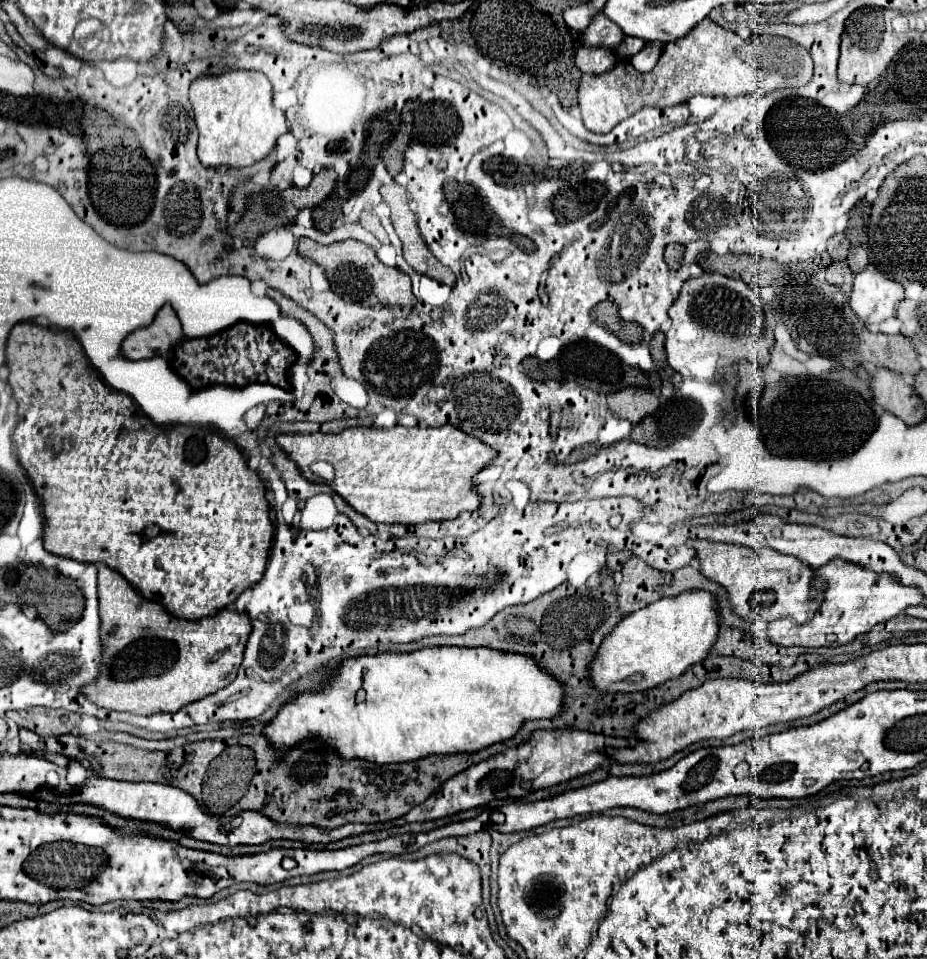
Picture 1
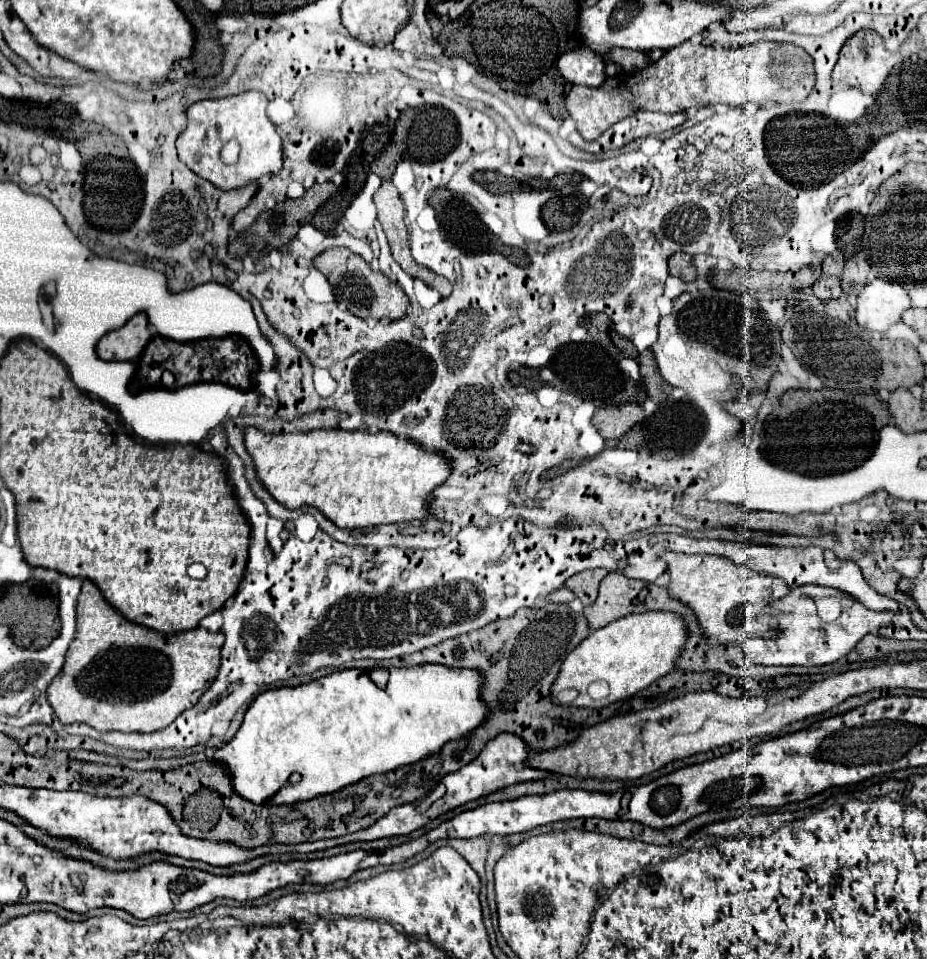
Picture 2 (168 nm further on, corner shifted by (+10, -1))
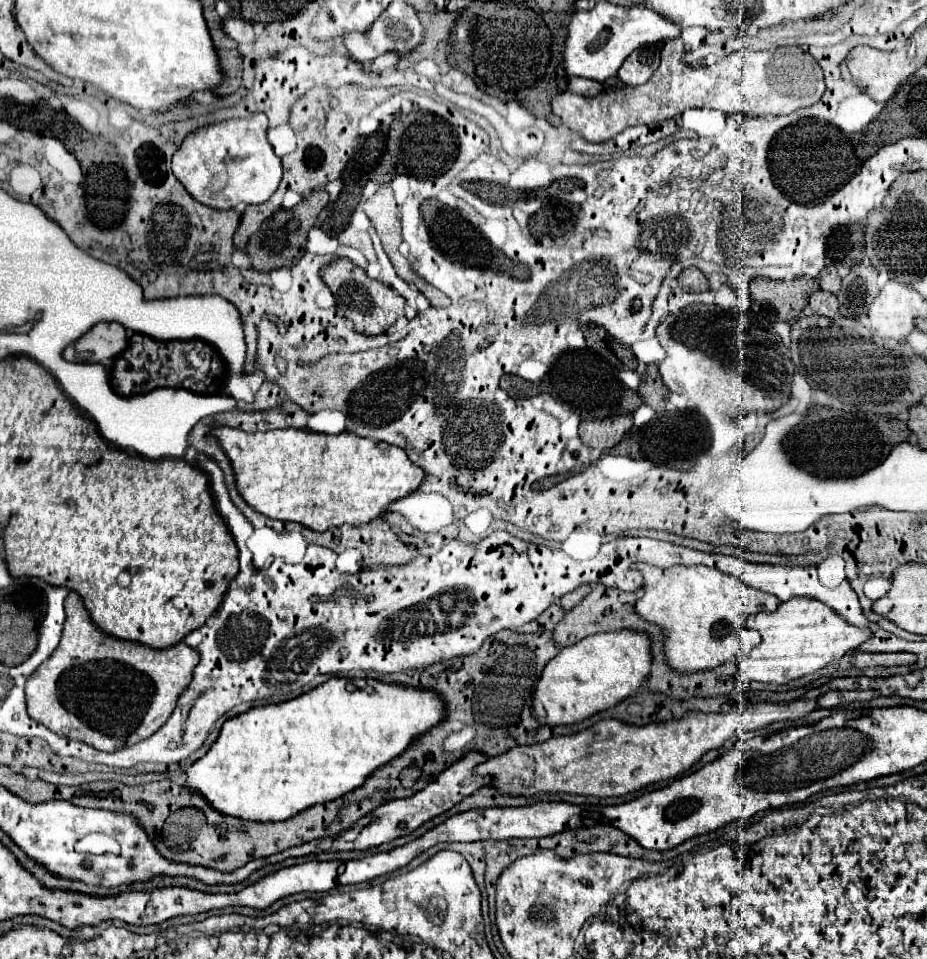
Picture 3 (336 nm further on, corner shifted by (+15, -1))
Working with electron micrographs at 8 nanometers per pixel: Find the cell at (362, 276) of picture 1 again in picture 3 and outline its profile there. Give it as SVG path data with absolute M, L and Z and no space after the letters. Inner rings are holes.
M339 258L339 260L331 262L323 272L323 282L331 288L335 302L337 302L337 310L349 322L353 322L353 328L359 334L365 334L365 336L385 334L389 326L393 326L401 316L405 316L405 310L403 310L405 298L401 298L391 286L385 286L385 284L369 278L365 274L365 270L361 270L347 258Z

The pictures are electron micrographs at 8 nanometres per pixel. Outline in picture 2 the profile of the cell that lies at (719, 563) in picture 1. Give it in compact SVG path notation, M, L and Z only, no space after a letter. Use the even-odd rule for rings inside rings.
M664 552L662 558L668 562L668 572L672 582L668 586L670 594L684 604L688 604L708 638L710 644L728 644L728 642L746 642L752 636L774 636L778 630L764 630L760 622L760 614L768 608L768 600L784 598L790 588L780 578L770 574L756 574L746 566L738 566L722 556L710 554L678 554L678 552Z

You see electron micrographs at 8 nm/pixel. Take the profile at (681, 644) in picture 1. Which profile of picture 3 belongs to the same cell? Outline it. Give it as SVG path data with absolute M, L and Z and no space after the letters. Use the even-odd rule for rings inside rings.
M603 632L563 648L553 660L547 662L535 686L535 700L539 700L547 710L541 724L551 728L563 724L569 726L617 706L641 686L649 668L649 638L641 632Z

